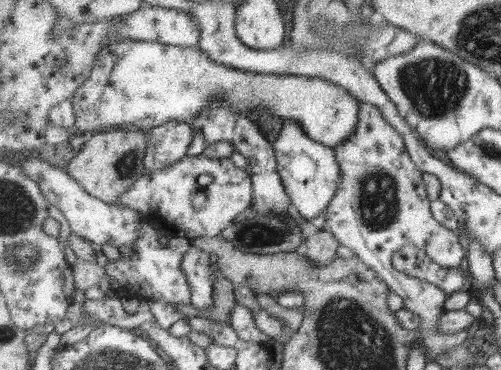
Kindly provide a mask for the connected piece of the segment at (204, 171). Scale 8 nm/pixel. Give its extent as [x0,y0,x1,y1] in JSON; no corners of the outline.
[116,154,254,240]

